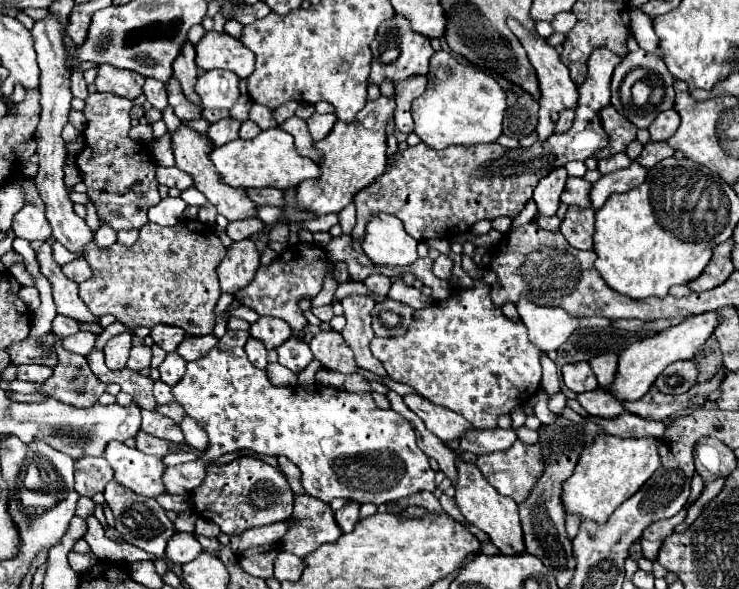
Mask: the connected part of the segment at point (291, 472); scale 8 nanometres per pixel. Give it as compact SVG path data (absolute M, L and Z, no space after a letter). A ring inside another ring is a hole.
M279 456L277 460L279 460L281 472L285 474L285 478L287 478L291 490L293 490L295 494L303 494L305 490L303 490L303 486L301 486L301 472L299 472L299 468L297 468L287 456Z

